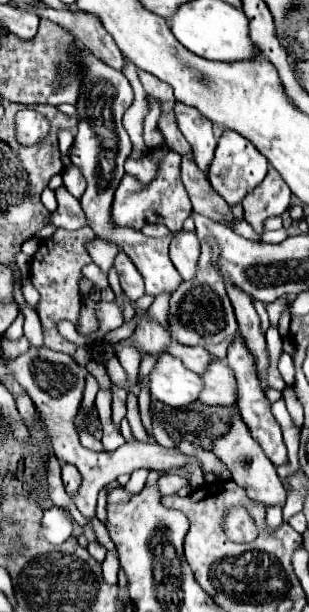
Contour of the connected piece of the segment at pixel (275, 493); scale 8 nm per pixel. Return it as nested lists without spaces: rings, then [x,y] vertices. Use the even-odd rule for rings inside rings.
[[[233,404],[233,414],[231,414],[231,422],[229,422],[229,430],[219,436],[211,448],[209,448],[221,462],[225,462],[225,466],[229,468],[231,472],[231,478],[233,482],[237,482],[239,486],[243,486],[249,494],[251,500],[259,500],[263,502],[265,506],[273,506],[273,504],[285,504],[285,498],[287,498],[287,492],[275,472],[275,466],[271,464],[271,460],[265,456],[261,444],[251,436],[247,424],[243,422],[241,414],[239,414],[239,406]]]

